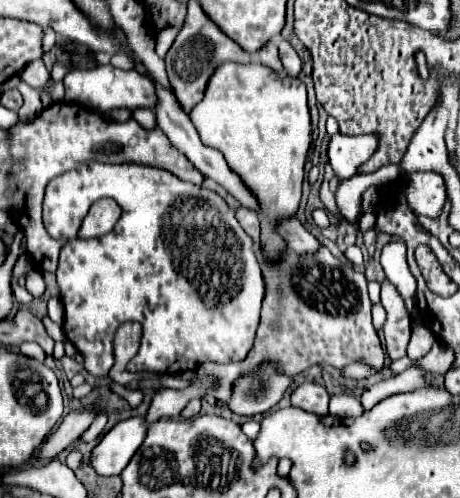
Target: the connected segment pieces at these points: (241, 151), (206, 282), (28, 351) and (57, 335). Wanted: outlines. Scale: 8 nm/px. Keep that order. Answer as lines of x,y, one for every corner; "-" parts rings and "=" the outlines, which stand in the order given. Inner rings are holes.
223,64
211,76
205,98
191,110
191,122
201,142
219,150
229,168
247,184
259,202
261,254
267,262
281,260
287,242
277,234
277,222
293,218
301,204
303,166
313,140
307,90
299,78
279,76
275,70
251,64
=
87,164
81,168
75,168
73,172
65,172
57,178
53,178
47,184
45,190
45,202
43,202
43,224
45,230
49,232
51,238
63,238
65,244
61,246
59,254
59,266
57,266
57,284
61,292
61,302
65,306
65,328
69,330
67,338
75,344
75,348
83,354
83,364
85,370
93,376
107,376
109,368
113,366
113,336
117,328
123,322
139,322
143,326
143,338
137,356
131,358
127,364
129,372
155,372
155,374
183,374
187,370
195,370
203,362
215,362
215,364
231,364
231,362
241,362
245,360
247,352
251,350
255,342
255,332
259,326
259,312
261,312
261,302
265,296
265,280
261,272
261,264
253,252
253,240
245,234
245,230
239,226
235,212
227,206
227,202
217,196
213,190
207,190
203,186
193,186
189,182
177,180
173,174
161,170
161,168
149,168
149,166
137,166
137,164
-
103,196
109,196
117,200
117,204
123,210
123,216
119,218
117,226
99,238
89,238
83,240
79,238
79,228
89,212
91,204
=
25,342
25,344
21,344
21,346
19,346
19,350
21,350
21,354
23,354
23,356
35,358
35,360
39,360
39,362
43,362
45,358
43,348
41,348
39,344
35,344
35,342
=
47,314
43,316
43,326
47,330
47,334
53,338
53,340
63,340
63,328
59,324
55,324

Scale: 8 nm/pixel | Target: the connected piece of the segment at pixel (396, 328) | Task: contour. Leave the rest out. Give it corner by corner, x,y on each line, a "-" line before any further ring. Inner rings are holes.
387,278
381,282
381,304
387,310
387,320
383,326
385,334
385,346
391,360
397,360
407,354
409,334
411,334
411,318
405,308
405,300
397,292
395,284
391,284

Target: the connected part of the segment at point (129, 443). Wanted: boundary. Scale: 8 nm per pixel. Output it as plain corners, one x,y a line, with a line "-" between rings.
129,418
115,424
91,450
91,466
99,476
119,476
131,456
145,440
143,418

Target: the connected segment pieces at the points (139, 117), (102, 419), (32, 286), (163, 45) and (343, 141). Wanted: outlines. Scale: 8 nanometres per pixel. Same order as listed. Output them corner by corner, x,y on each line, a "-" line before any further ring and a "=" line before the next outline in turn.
139,108
139,110
133,110
133,118
147,130
155,130
157,128
157,120
155,120
155,112
149,112
147,108
=
100,410
91,426
81,436
82,441
90,442
96,439
104,430
108,417
105,410
=
33,269
26,274
25,279
25,287
33,295
33,297
41,297
46,289
42,273
=
173,26
173,28
163,28
163,30
157,34
157,40
155,40
157,46
155,46
155,50
157,50
157,54
159,54
161,58
163,58
163,56
167,54
167,50
171,48
177,32
179,32
179,28
=
333,134
329,142
329,162
337,178
347,180
357,174
359,166
365,163
378,147
377,136
343,136

